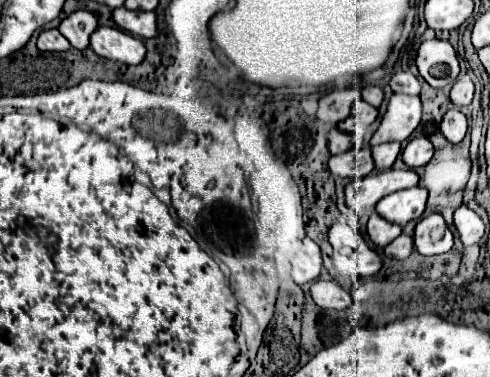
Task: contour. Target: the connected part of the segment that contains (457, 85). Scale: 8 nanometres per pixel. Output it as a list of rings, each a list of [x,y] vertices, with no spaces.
[[[470,79],[455,81],[452,91],[450,91],[450,99],[456,107],[466,107],[472,103],[472,95],[474,95],[474,84]]]

